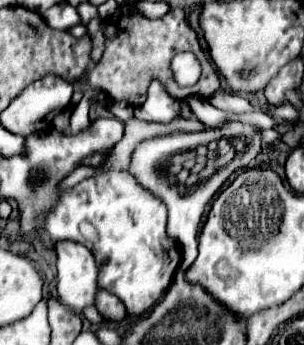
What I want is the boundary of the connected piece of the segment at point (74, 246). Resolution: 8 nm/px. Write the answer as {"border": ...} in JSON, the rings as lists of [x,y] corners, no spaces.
{"border":[[[73,240],[55,242],[57,256],[57,298],[67,308],[81,312],[93,304],[97,292],[97,266],[91,252]]]}

